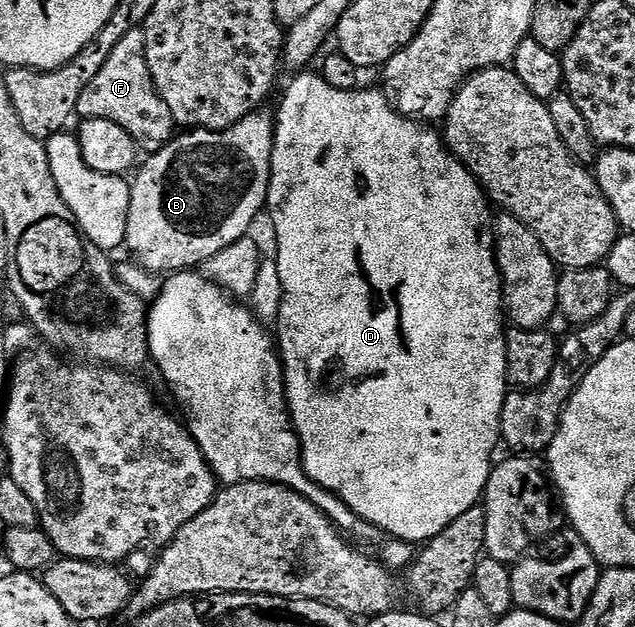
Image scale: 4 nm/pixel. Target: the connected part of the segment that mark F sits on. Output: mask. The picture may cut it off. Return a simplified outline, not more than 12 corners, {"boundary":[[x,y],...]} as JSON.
{"boundary":[[127,31],[83,91],[76,116],[111,119],[146,154],[173,140],[147,67]]}

